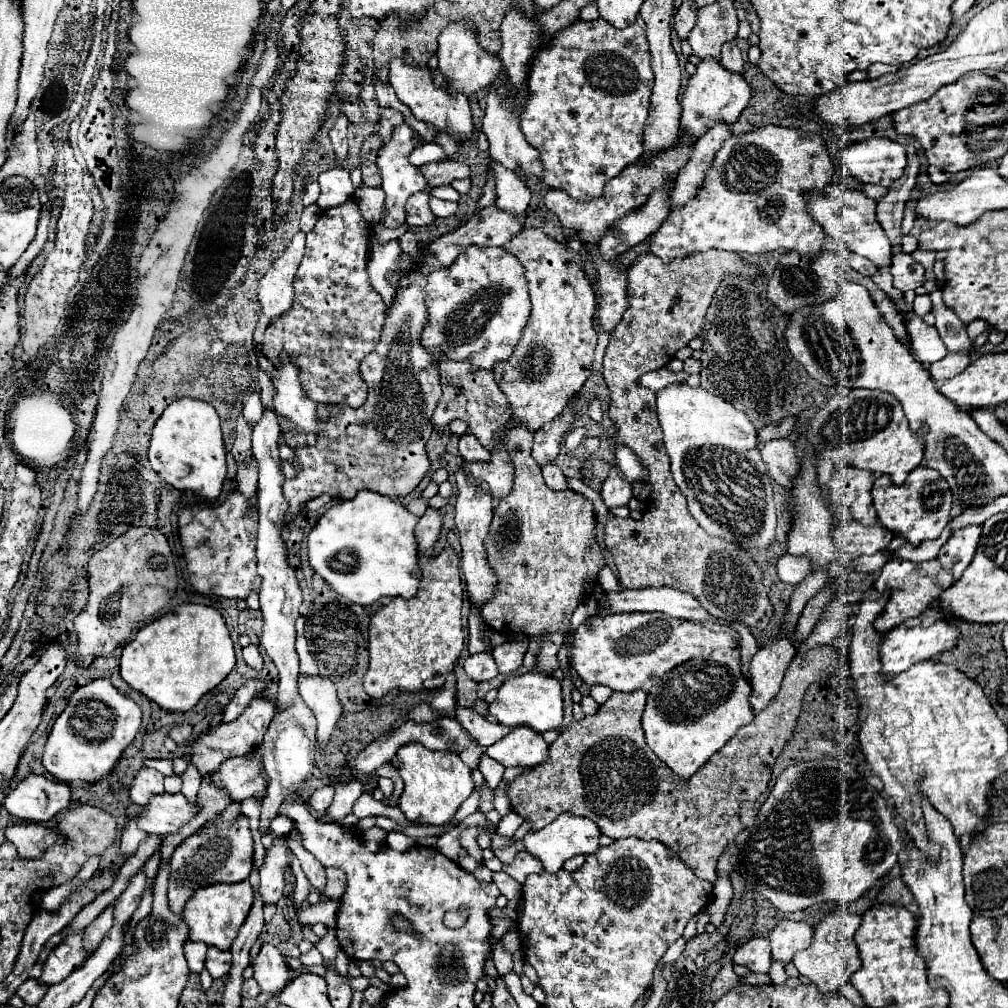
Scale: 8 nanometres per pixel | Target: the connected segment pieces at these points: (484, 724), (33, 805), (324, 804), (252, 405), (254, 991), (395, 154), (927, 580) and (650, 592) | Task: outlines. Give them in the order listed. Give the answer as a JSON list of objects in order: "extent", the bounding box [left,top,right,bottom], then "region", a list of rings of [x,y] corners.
[{"extent":[456,708,512,748],"region":[[[458,708],[456,710],[456,720],[470,732],[470,736],[482,748],[488,748],[490,744],[498,742],[500,738],[504,738],[512,730],[510,726],[488,722],[486,718],[482,718],[480,714],[476,714],[472,708]]]},{"extent":[4,774,70,822],"region":[[[30,774],[4,800],[4,808],[18,820],[48,822],[68,808],[70,788],[66,784]]]},{"extent":[308,786,334,814],"region":[[[324,786],[324,788],[318,788],[318,790],[310,796],[308,804],[310,804],[310,808],[312,808],[314,812],[324,814],[324,812],[328,810],[330,802],[332,802],[332,796],[334,796],[334,786]]]},{"extent":[244,394,264,426],"region":[[[254,394],[254,396],[250,396],[250,400],[244,406],[244,418],[254,426],[260,420],[262,410],[264,408],[262,408],[262,402],[260,402],[260,394]]]},{"extent":[241,978,261,998],"region":[[[254,978],[244,980],[241,992],[242,997],[254,998],[260,993],[261,989]]]},{"extent":[378,124,428,228],"region":[[[400,124],[394,134],[392,134],[392,140],[390,144],[386,144],[380,152],[378,152],[378,168],[380,168],[380,174],[382,174],[382,190],[386,192],[386,204],[384,204],[384,226],[388,228],[398,228],[404,224],[404,206],[406,206],[406,200],[414,194],[414,192],[426,192],[428,190],[428,184],[426,184],[426,178],[422,176],[420,168],[410,164],[410,154],[412,150],[416,148],[414,144],[414,130],[412,126],[408,124]]]},{"extent":[872,558,952,634],"region":[[[902,558],[888,560],[884,564],[884,568],[880,570],[880,576],[872,584],[872,588],[876,588],[876,592],[880,592],[880,594],[888,592],[888,602],[886,602],[882,614],[874,620],[874,628],[878,632],[886,634],[890,628],[896,628],[904,620],[920,616],[928,608],[928,604],[932,600],[936,600],[950,584],[952,584],[952,574],[948,570],[944,570],[938,560],[920,562],[920,564],[908,562],[908,560],[902,560]]]},{"extent":[598,588,718,622],"region":[[[640,588],[640,590],[622,590],[610,592],[608,608],[598,610],[598,614],[610,612],[664,612],[674,618],[684,620],[700,620],[700,622],[718,622],[712,614],[708,614],[698,600],[674,588]]]}]

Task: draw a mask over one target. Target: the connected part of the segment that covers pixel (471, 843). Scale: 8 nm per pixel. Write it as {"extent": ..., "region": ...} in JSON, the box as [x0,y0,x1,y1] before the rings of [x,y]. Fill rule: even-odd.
{"extent":[460,824,496,862],"region":[[[488,824],[488,826],[470,826],[470,828],[464,828],[462,830],[462,834],[460,834],[460,846],[476,860],[476,862],[482,862],[482,848],[478,846],[478,836],[482,834],[482,832],[492,832],[492,830],[496,830],[496,826],[494,824]]]}

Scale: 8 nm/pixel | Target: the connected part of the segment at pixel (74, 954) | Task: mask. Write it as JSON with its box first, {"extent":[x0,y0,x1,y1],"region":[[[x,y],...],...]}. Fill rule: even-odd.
{"extent":[38,928,90,986],"region":[[[68,928],[66,938],[50,952],[46,962],[42,964],[42,974],[38,978],[38,984],[44,986],[58,984],[88,960],[90,952],[84,950],[82,938],[84,938],[84,930],[76,932]]]}

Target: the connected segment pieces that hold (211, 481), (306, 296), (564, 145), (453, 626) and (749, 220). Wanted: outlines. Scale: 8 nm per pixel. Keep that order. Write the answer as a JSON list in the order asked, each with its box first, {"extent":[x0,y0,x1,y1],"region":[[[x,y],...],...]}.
[{"extent":[150,396,226,500],"region":[[[190,396],[174,400],[154,426],[150,466],[178,490],[192,490],[210,500],[218,498],[226,478],[226,450],[216,410],[208,402]]]},{"extent":[262,200,386,408],"region":[[[348,200],[336,208],[324,210],[306,238],[306,254],[294,276],[294,302],[292,308],[272,320],[264,332],[262,350],[270,360],[278,358],[278,352],[288,350],[298,364],[300,384],[306,396],[320,404],[348,404],[360,408],[366,402],[366,382],[360,376],[360,362],[374,350],[380,338],[380,330],[386,318],[386,304],[382,296],[372,288],[366,274],[366,258],[370,248],[370,222],[360,214],[358,202]]]},{"extent":[520,18,654,202],"region":[[[604,18],[566,26],[552,36],[536,58],[528,80],[528,102],[520,114],[520,124],[526,140],[540,152],[542,176],[540,180],[568,192],[574,200],[590,202],[604,192],[604,184],[618,176],[622,168],[636,162],[642,154],[642,132],[648,116],[650,94],[654,86],[654,72],[650,68],[650,52],[646,44],[646,24],[638,20],[624,30],[614,28]]]},{"extent":[364,548,464,698],"region":[[[446,548],[442,554],[434,558],[420,558],[420,588],[414,598],[402,600],[392,598],[390,604],[382,606],[372,618],[368,626],[368,652],[370,666],[364,676],[364,692],[372,698],[382,698],[390,690],[438,690],[444,686],[446,676],[454,670],[454,664],[464,648],[464,632],[462,632],[462,580],[460,580],[460,560],[452,548]]]},{"extent":[648,126,832,264],"region":[[[766,126],[754,132],[730,136],[716,152],[710,172],[698,190],[698,196],[682,208],[672,208],[662,226],[648,238],[650,252],[662,258],[666,264],[674,258],[686,258],[710,248],[730,252],[770,252],[770,250],[794,250],[800,254],[818,254],[824,246],[824,230],[808,216],[806,198],[802,192],[822,190],[832,182],[832,162],[820,134],[804,134],[794,128]]]}]

